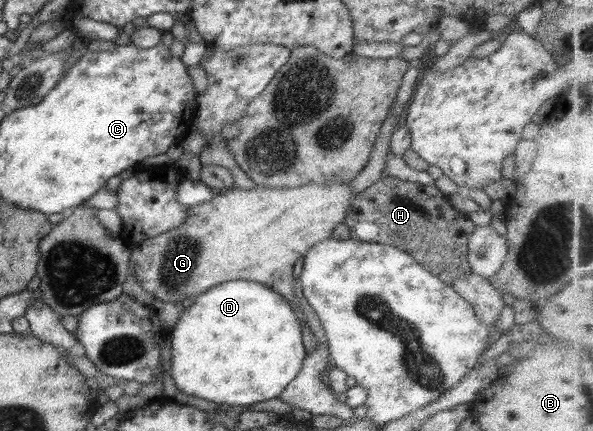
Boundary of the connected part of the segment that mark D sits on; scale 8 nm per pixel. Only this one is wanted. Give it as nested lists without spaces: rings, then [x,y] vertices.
[[[236,279],[210,287],[205,293],[194,297],[194,302],[189,308],[181,312],[172,332],[168,334],[171,348],[170,375],[175,387],[188,396],[205,399],[205,401],[209,401],[216,405],[223,405],[223,408],[231,408],[233,412],[249,407],[257,402],[277,398],[282,393],[283,389],[295,379],[297,373],[301,370],[301,365],[306,356],[303,343],[301,342],[301,325],[299,324],[299,318],[300,316],[296,308],[290,305],[282,295],[267,289],[267,287],[260,283],[245,279]]]

